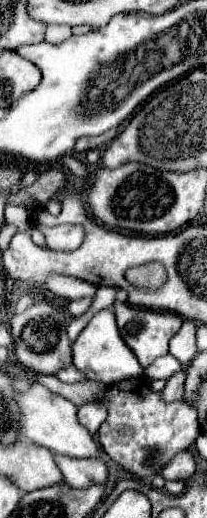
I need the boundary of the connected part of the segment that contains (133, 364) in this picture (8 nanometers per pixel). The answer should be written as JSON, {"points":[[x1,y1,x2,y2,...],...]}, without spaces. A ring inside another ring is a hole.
{"points":[[100,310,90,320,90,324,80,332,76,342,72,344,72,364,76,366,78,372,86,374,88,380,96,380,104,384,120,382,122,378,136,378,144,374,142,366,138,366,138,360,134,358,134,352,120,338,112,310]]}

